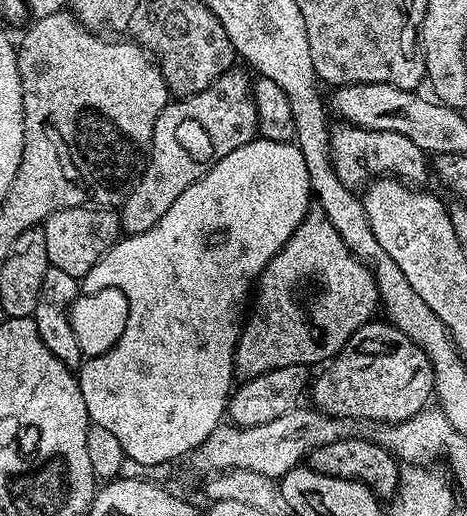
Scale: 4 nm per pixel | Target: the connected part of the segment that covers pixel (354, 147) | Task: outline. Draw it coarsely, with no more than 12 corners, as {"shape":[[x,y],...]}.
{"shape":[[331,127],[332,167],[360,188],[373,176],[430,178],[402,132]]}

